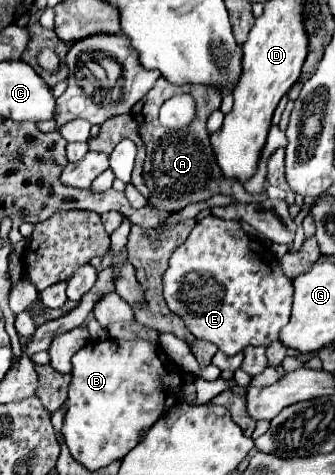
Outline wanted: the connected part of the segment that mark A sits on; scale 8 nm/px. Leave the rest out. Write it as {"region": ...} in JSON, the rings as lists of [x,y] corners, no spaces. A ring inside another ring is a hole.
{"region":[[[159,78],[157,84],[135,106],[133,114],[141,126],[139,128],[141,140],[147,150],[147,158],[145,158],[145,166],[143,166],[143,180],[151,192],[149,206],[155,206],[157,210],[173,214],[173,212],[183,210],[189,204],[205,202],[215,194],[227,194],[235,202],[243,202],[243,204],[257,202],[261,198],[261,196],[247,194],[245,188],[239,186],[239,182],[227,182],[227,178],[223,178],[223,174],[215,162],[215,154],[209,144],[209,132],[205,128],[205,120],[207,120],[207,114],[211,114],[219,106],[221,106],[221,90],[219,88],[205,86],[205,84],[181,84],[179,86],[165,78]],[[179,92],[193,92],[195,102],[197,102],[197,118],[191,126],[185,128],[185,132],[167,132],[167,128],[163,128],[159,124],[159,108],[167,98],[171,98],[173,94],[179,94]]]}

